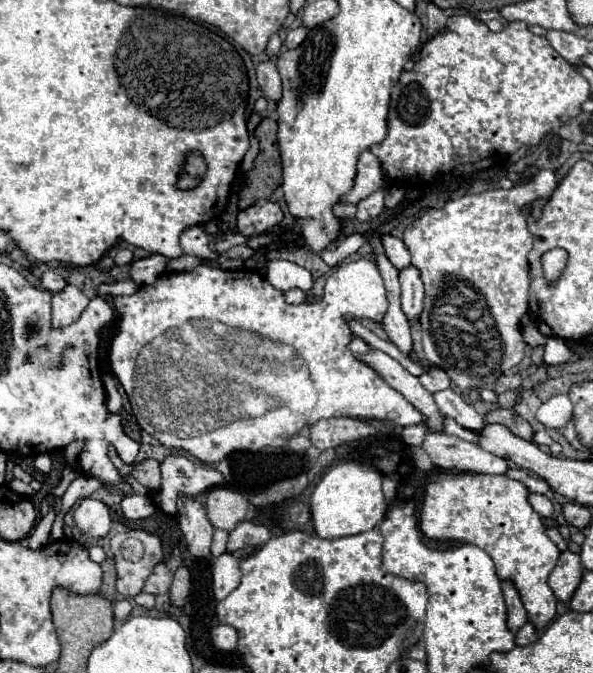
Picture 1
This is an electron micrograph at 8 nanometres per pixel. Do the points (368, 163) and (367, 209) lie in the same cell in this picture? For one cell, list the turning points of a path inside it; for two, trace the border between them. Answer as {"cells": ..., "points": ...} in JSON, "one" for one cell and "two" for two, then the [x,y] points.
{"cells":"two","points":[[356,204],[360,203],[363,199],[369,197],[369,195],[372,195],[377,191],[383,190]]}

